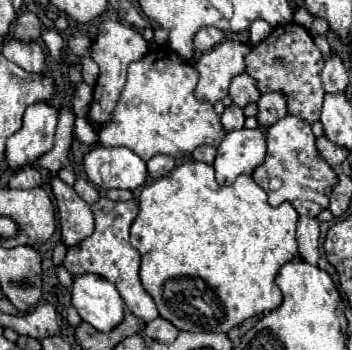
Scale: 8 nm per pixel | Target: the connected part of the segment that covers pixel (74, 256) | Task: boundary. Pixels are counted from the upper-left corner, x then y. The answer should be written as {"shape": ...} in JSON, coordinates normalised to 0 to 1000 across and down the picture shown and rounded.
{"shape":[[[284,566],[256,594],[261,594],[267,623],[273,623],[273,657],[256,680],[233,686],[222,703],[193,714],[193,726],[182,737],[182,766],[205,789],[261,777],[261,783],[278,783],[278,789],[313,800],[381,903],[392,903],[409,920],[443,914],[455,903],[449,880],[443,880],[432,846],[403,823],[398,789],[392,789],[398,726],[386,709],[369,703],[369,646],[392,617],[392,583],[381,571],[318,577],[307,566]]]}

